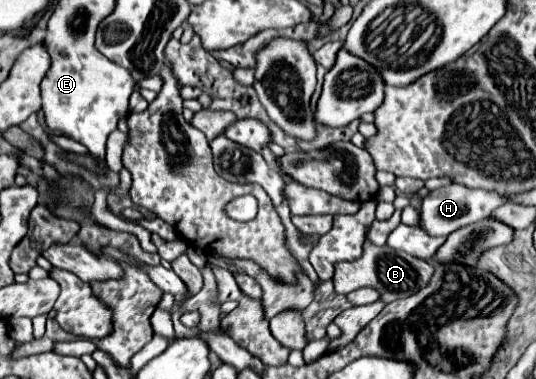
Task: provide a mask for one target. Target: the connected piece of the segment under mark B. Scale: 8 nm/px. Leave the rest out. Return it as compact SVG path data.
M365 242L361 258L335 264L333 284L335 284L335 290L339 294L349 294L349 292L363 288L363 286L375 288L379 292L381 302L389 304L389 302L395 302L397 298L407 298L409 294L415 294L417 290L427 286L431 274L433 274L433 266L425 260L417 260L411 254L401 252L401 250L393 250L389 246L375 246L371 242Z

